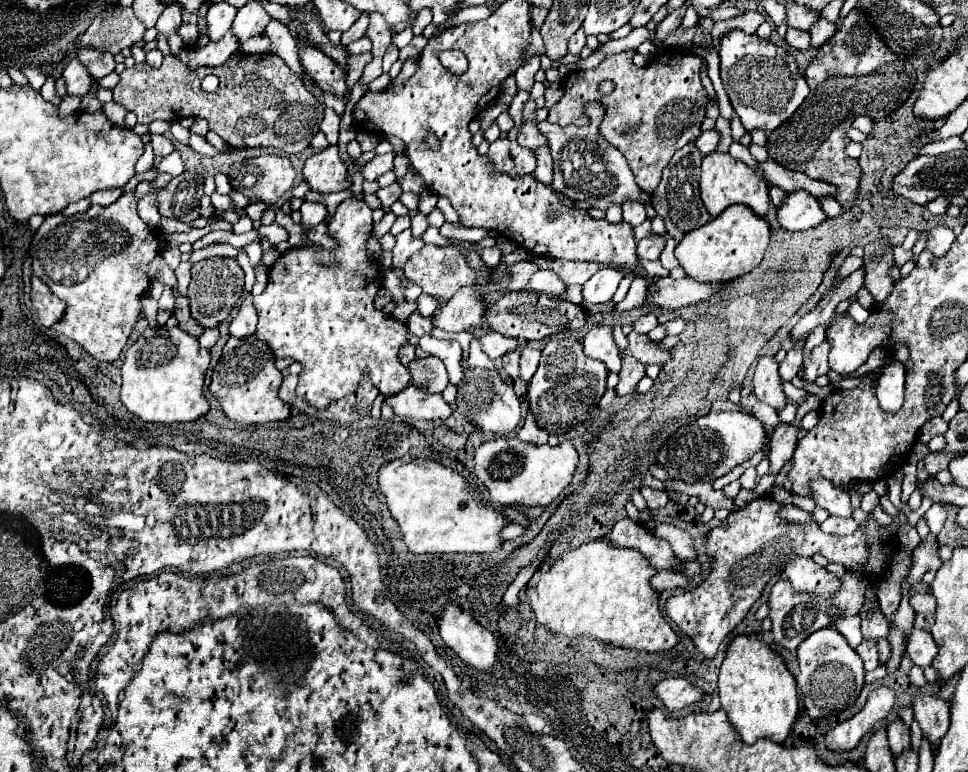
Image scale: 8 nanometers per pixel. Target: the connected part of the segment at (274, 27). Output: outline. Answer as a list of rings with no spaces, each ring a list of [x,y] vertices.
[[[271,21],[271,23],[267,25],[265,35],[267,35],[269,41],[271,41],[267,53],[281,57],[281,59],[289,65],[289,69],[305,81],[307,89],[315,95],[315,99],[317,99],[317,101],[323,101],[323,91],[321,91],[315,83],[311,83],[311,77],[307,77],[307,73],[305,73],[305,69],[303,69],[303,65],[301,65],[295,35],[293,35],[283,23],[279,23],[279,21]]]

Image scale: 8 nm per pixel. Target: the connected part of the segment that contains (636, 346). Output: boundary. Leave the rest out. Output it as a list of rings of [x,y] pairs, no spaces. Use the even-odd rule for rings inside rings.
[[[631,331],[627,335],[627,341],[629,341],[629,345],[627,345],[627,349],[621,351],[621,357],[635,357],[643,365],[649,365],[649,363],[663,365],[669,359],[669,351],[661,351],[657,347],[657,343],[649,341],[647,335],[639,335],[639,333]]]

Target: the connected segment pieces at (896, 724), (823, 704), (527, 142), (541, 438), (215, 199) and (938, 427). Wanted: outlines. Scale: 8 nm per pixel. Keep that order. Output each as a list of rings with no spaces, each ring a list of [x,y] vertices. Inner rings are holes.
[[[901,719],[893,721],[887,727],[887,737],[889,737],[889,747],[893,755],[899,755],[911,747],[911,737],[909,737],[909,727],[903,725]]]
[[[833,627],[819,629],[797,647],[799,675],[797,689],[803,697],[803,707],[811,719],[835,717],[855,703],[865,683],[865,669],[861,657],[849,647],[847,639]]]
[[[523,123],[521,127],[521,133],[518,134],[517,142],[521,147],[525,149],[531,149],[531,151],[537,151],[539,147],[543,145],[549,145],[549,139],[547,137],[541,137],[541,133],[537,131],[535,123]]]
[[[527,415],[525,425],[519,429],[517,437],[519,437],[521,441],[525,441],[525,443],[533,443],[533,445],[545,445],[547,439],[549,439],[549,435],[547,435],[543,429],[539,429],[537,423],[533,421],[533,415]]]
[[[214,191],[210,198],[215,209],[219,211],[235,211],[241,218],[246,216],[244,209],[237,208],[235,204],[232,203],[228,195],[221,195],[218,192]]]
[[[931,417],[919,431],[919,441],[927,443],[931,437],[935,435],[943,435],[947,431],[947,423],[943,421],[943,417]]]

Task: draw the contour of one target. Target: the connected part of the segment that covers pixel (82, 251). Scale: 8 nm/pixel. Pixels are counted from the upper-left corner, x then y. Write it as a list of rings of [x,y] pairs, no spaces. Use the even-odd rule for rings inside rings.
[[[125,193],[107,207],[91,205],[85,213],[77,213],[73,217],[61,217],[61,215],[45,217],[43,225],[33,235],[33,245],[29,247],[29,255],[33,259],[33,273],[57,297],[67,301],[67,311],[63,319],[55,323],[51,329],[79,343],[95,359],[115,361],[121,349],[125,347],[135,321],[141,315],[139,295],[149,285],[145,271],[147,271],[147,263],[161,253],[159,243],[161,243],[161,235],[151,227],[147,227],[137,215],[135,193]]]

